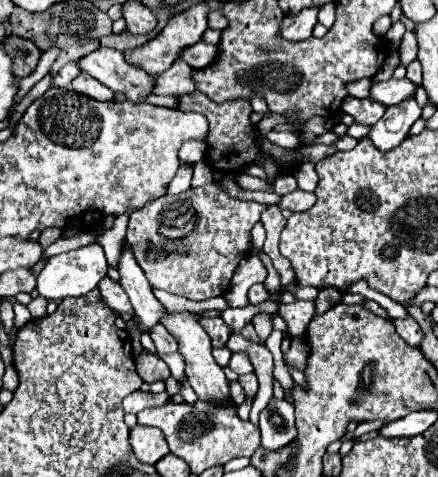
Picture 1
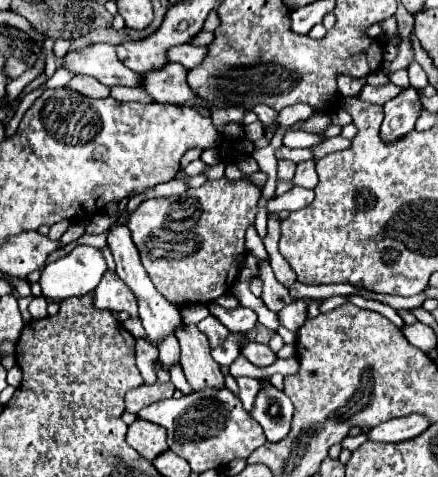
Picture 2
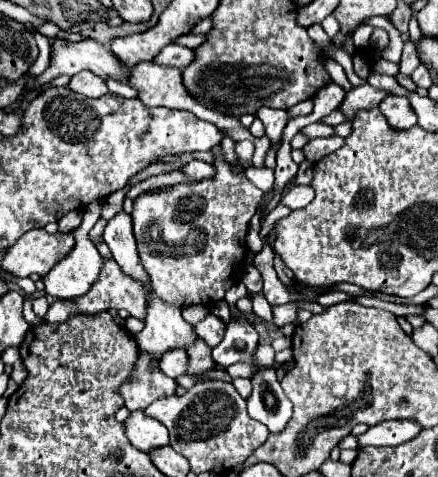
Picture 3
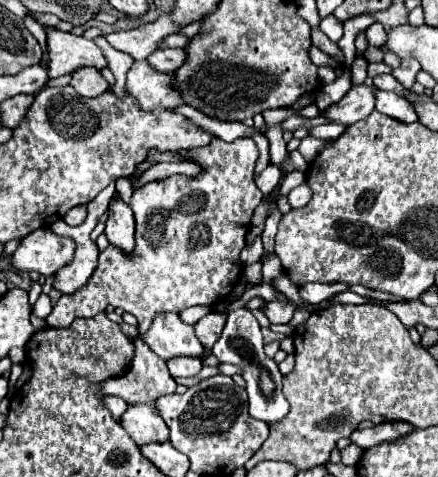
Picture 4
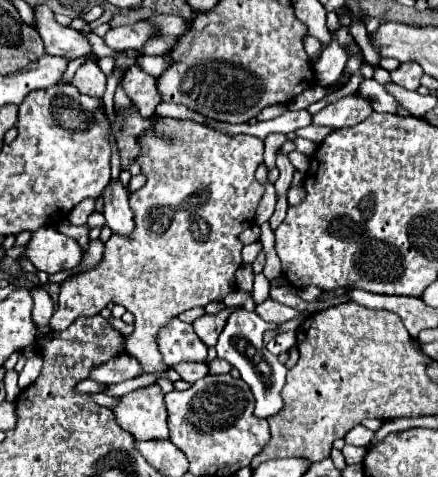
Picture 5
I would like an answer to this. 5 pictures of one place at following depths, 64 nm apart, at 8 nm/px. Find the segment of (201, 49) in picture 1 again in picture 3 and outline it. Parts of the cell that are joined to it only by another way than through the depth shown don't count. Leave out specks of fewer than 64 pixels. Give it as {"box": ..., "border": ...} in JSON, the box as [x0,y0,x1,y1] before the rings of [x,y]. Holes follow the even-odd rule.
{"box":[154,44,192,68],"border":[[[168,44],[160,50],[160,54],[154,58],[154,64],[158,66],[174,66],[174,68],[184,68],[186,64],[192,62],[192,50],[182,48],[176,44]]]}

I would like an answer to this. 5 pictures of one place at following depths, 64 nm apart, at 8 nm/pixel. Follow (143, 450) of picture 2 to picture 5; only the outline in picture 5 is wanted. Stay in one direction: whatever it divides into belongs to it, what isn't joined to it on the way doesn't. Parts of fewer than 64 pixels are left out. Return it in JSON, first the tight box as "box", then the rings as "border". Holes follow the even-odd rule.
{"box":[112,384,168,440],"border":[[[158,384],[124,394],[112,410],[116,422],[136,440],[168,438],[168,412],[164,406],[164,396],[166,394]]]}

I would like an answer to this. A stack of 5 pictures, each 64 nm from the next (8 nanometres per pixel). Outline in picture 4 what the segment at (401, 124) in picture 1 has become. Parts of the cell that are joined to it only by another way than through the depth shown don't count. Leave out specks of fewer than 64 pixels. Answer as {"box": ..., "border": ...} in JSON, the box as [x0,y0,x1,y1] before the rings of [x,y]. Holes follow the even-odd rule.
{"box":[364,78,418,122],"border":[[[366,78],[364,82],[368,88],[374,90],[374,96],[376,96],[376,110],[382,112],[382,114],[388,114],[396,120],[402,120],[402,122],[416,122],[418,120],[418,114],[414,112],[414,108],[408,104],[406,98],[394,94],[394,92],[386,92],[386,90],[380,90],[374,86],[374,82],[370,78]]]}

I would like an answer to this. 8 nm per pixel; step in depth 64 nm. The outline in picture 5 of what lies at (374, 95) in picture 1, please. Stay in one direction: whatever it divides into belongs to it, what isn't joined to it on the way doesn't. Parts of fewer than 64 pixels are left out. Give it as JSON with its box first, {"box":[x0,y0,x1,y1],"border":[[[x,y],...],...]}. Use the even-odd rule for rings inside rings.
{"box":[312,94,372,128],"border":[[[352,94],[322,108],[318,114],[312,116],[312,124],[328,128],[346,128],[346,126],[356,126],[370,114],[372,114],[370,102],[364,100],[362,96]]]}

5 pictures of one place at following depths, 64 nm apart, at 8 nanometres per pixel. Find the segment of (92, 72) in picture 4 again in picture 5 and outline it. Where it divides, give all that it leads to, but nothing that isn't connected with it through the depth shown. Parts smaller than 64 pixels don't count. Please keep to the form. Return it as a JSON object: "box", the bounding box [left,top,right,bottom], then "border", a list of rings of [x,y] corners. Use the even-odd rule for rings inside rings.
{"box":[72,62,106,98],"border":[[[84,62],[74,78],[72,78],[72,84],[82,92],[82,94],[88,94],[88,96],[94,96],[94,98],[102,98],[104,96],[104,90],[106,90],[106,74],[100,70],[100,66],[96,62]]]}

